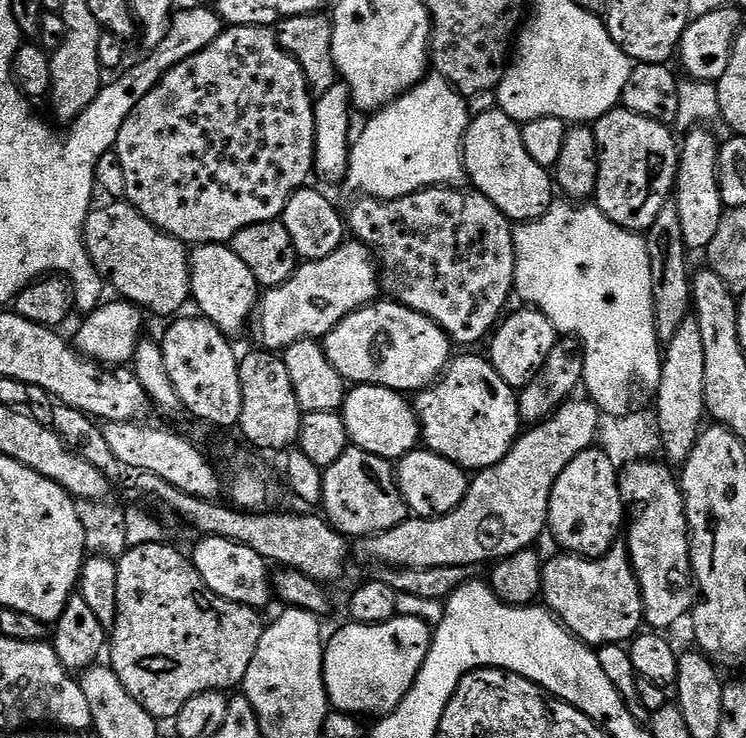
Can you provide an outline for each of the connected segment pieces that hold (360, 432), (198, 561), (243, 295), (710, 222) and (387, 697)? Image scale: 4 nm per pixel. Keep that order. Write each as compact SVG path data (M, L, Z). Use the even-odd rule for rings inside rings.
M373 384L349 387L344 397L342 415L349 441L370 454L378 454L378 458L383 460L398 461L406 454L417 451L421 443L420 419L416 417L415 407L407 395L389 388Z
M204 536L200 540L193 552L190 552L190 559L206 586L228 601L249 605L257 610L263 609L262 606L272 599L272 574L268 562L254 550L241 543L230 542L229 539Z
M202 244L193 247L190 252L192 265L192 300L197 304L199 315L214 322L224 331L225 336L235 337L235 332L243 330L248 320L258 308L258 285L254 274L232 252L228 244Z
M699 126L687 133L679 145L680 165L676 171L674 203L678 210L678 219L682 221L682 238L690 250L705 250L714 239L719 223L726 211L718 182L718 158L720 144L707 127Z
M396 615L393 620L381 624L348 622L345 628L327 637L324 646L324 685L329 705L337 712L350 712L360 718L389 716L414 686L414 678L418 678L418 670L422 670L422 662L426 662L426 654L432 645L432 633L427 622L416 617Z

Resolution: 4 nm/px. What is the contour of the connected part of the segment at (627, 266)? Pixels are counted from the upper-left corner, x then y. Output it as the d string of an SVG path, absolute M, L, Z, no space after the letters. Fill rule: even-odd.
M557 199L536 220L520 222L512 229L516 255L515 295L537 312L546 314L557 333L574 336L584 347L584 378L582 388L606 416L627 416L633 411L640 388L655 393L660 384L662 345L654 326L654 294L650 278L650 254L643 235L627 232L622 226L610 222L606 214L592 202L573 202ZM620 336L640 336L640 344L620 344Z

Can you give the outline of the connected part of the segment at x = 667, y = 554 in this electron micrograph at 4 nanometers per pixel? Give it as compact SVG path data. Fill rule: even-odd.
M652 458L635 459L632 463L624 465L619 473L620 497L624 499L628 519L626 524L628 559L632 562L636 580L640 584L640 593L644 599L644 619L653 629L664 630L660 628L668 628L691 613L697 603L698 592L694 587L692 546L688 530L688 512L684 508L684 493L678 483L677 473L675 476L667 463L664 465L655 462L656 460Z

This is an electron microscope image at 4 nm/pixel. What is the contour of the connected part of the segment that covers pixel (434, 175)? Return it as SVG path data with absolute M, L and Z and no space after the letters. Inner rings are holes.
M432 74L414 85L409 92L380 109L364 129L359 129L348 153L346 184L364 196L393 200L420 191L421 188L456 186L465 179L464 135L470 123L469 101L461 96L447 80Z

